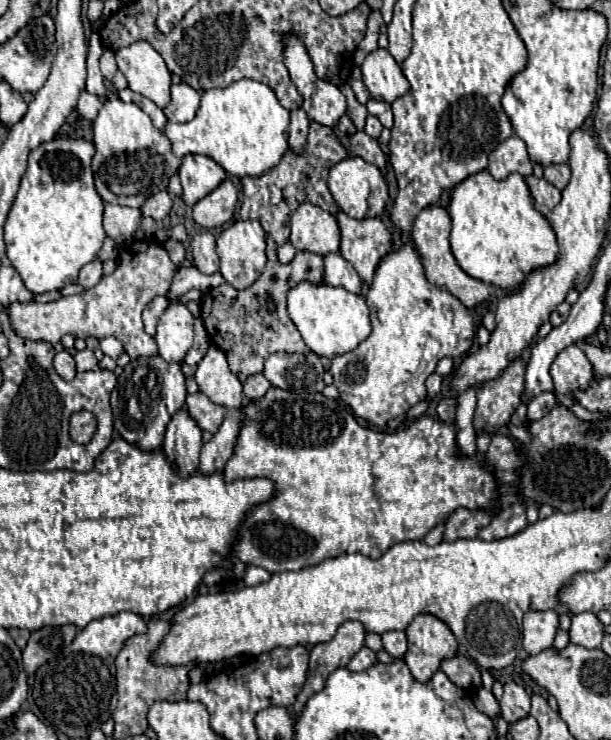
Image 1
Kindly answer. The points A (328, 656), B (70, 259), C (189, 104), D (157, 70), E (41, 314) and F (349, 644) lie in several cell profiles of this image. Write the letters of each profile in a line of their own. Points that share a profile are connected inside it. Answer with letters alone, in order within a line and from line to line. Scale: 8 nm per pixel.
A F
B
C
D
E

